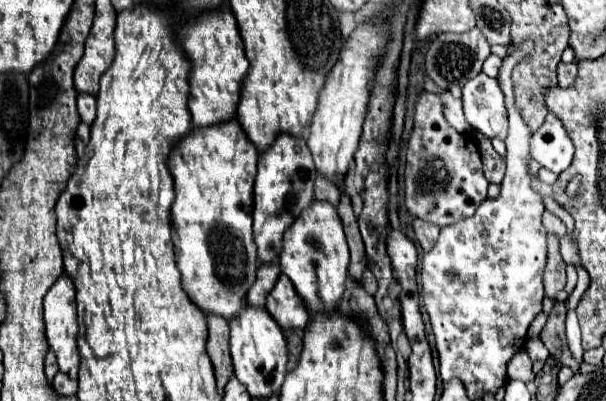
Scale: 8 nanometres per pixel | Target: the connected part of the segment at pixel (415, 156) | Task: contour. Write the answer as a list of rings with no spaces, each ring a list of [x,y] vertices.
[[[423,92],[415,104],[415,128],[407,146],[405,168],[405,206],[409,214],[437,226],[451,226],[475,214],[477,206],[487,198],[487,178],[483,176],[483,164],[475,142],[451,130],[443,118],[441,98],[437,94]]]

